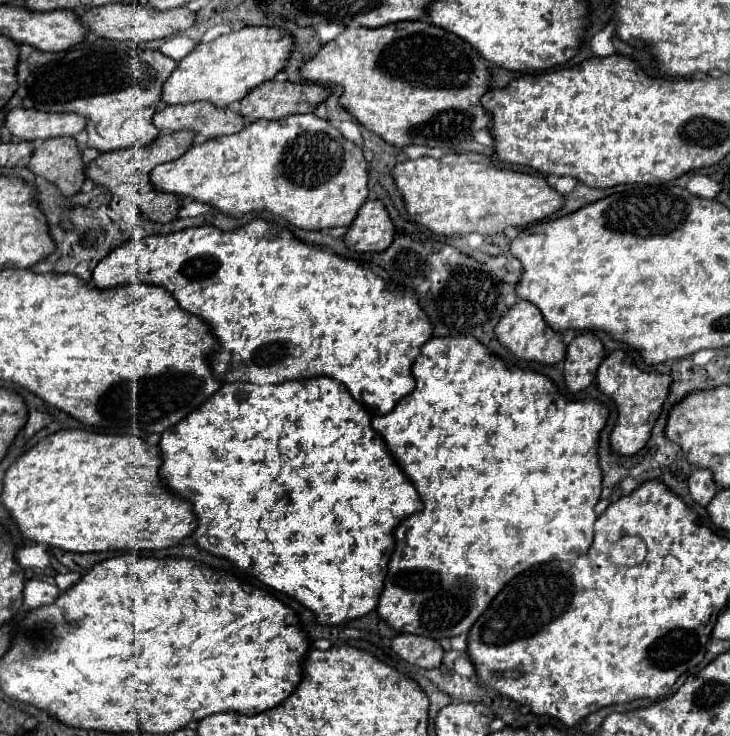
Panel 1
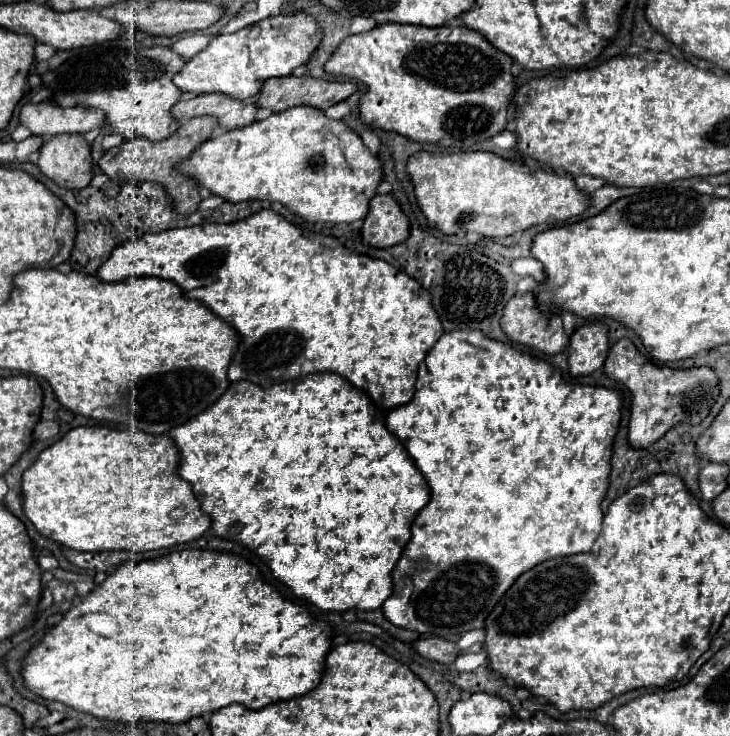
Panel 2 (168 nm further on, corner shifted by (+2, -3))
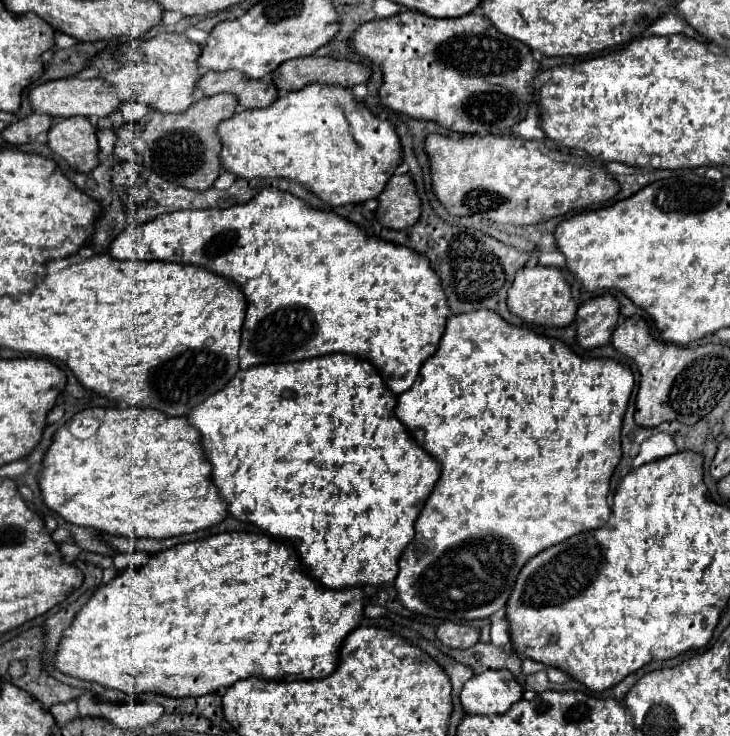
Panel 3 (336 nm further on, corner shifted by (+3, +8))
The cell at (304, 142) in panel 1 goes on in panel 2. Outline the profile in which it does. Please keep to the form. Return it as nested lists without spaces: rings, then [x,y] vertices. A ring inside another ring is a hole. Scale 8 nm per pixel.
[[[310,105],[290,107],[248,127],[230,129],[218,137],[210,137],[186,161],[182,161],[178,169],[194,177],[200,187],[206,187],[226,201],[278,201],[312,223],[352,223],[364,219],[368,203],[382,181],[382,163],[368,151],[360,135],[348,129],[342,121],[328,121],[324,111]]]

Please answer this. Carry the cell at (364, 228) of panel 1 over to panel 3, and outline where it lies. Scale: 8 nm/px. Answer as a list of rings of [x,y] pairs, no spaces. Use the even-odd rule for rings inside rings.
[[[409,174],[391,176],[387,188],[379,194],[377,200],[379,206],[375,210],[375,220],[383,228],[405,230],[421,216],[421,202]]]

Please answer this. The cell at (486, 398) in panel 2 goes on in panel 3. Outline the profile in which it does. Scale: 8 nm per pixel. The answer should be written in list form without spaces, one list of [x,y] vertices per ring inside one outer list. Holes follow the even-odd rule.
[[[477,310],[469,314],[449,316],[445,324],[445,332],[439,340],[437,352],[421,366],[415,384],[407,392],[397,396],[397,406],[395,406],[395,416],[407,426],[415,442],[421,448],[425,448],[425,452],[441,464],[441,476],[435,484],[435,490],[431,492],[429,500],[425,502],[415,522],[415,538],[407,544],[407,548],[399,558],[399,574],[395,578],[395,590],[397,590],[399,602],[409,612],[429,616],[429,618],[439,618],[439,620],[447,618],[451,622],[467,622],[475,618],[489,618],[491,614],[495,614],[505,606],[519,570],[525,566],[525,562],[531,556],[539,554],[541,550],[553,544],[559,544],[569,536],[575,536],[577,532],[601,528],[611,514],[607,504],[609,478],[621,460],[619,434],[621,434],[621,422],[623,422],[623,414],[627,410],[627,402],[631,398],[633,386],[635,386],[635,380],[629,366],[623,366],[617,360],[609,360],[609,358],[585,360],[577,356],[561,340],[545,338],[541,334],[535,334],[529,328],[511,326],[491,310]]]

